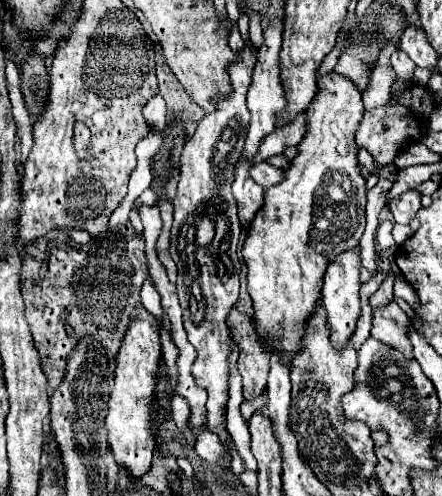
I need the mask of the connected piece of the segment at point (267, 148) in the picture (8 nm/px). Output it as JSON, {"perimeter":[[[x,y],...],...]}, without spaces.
{"perimeter":[[[305,115],[297,117],[291,125],[287,125],[287,129],[275,129],[267,137],[263,137],[263,145],[259,145],[259,153],[251,157],[251,161],[259,163],[271,155],[283,153],[287,147],[297,145],[303,139],[303,135],[305,135]]]}

